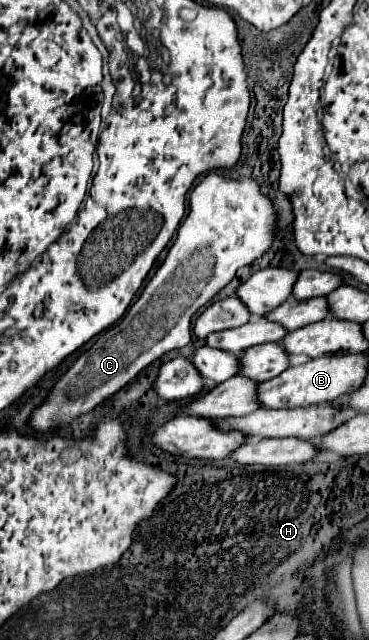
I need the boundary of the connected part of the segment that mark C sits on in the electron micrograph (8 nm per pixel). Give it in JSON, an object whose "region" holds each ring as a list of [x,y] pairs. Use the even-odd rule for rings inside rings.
{"region":[[[210,172],[194,186],[188,208],[188,216],[164,264],[146,284],[138,302],[130,306],[118,324],[98,336],[90,350],[56,382],[46,402],[32,414],[32,428],[48,432],[54,426],[68,424],[114,396],[162,354],[190,344],[192,316],[236,276],[238,268],[264,256],[274,242],[278,212],[272,200],[260,192],[260,182],[254,178],[234,180]]]}

